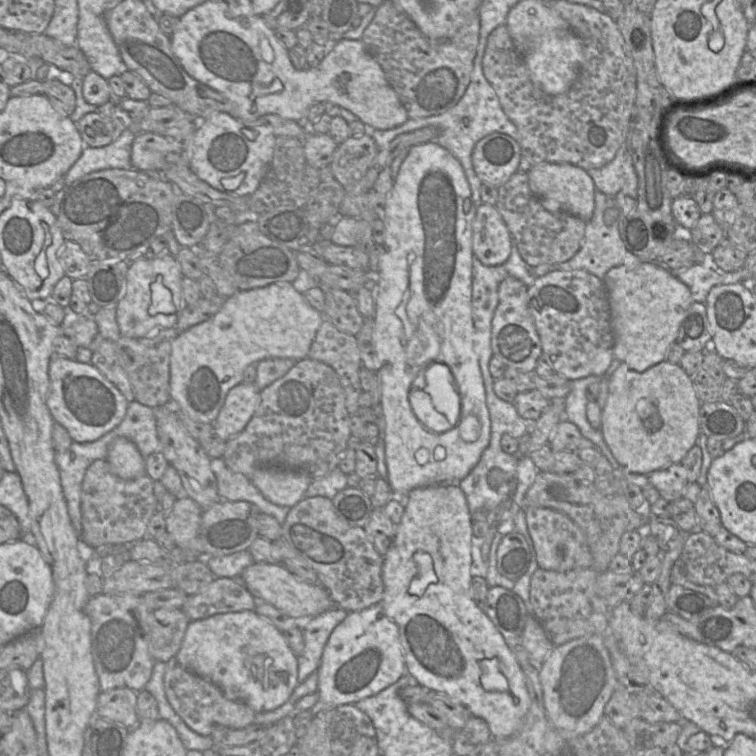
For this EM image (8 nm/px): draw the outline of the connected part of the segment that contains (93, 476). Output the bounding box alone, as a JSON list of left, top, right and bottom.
[81,459,156,549]

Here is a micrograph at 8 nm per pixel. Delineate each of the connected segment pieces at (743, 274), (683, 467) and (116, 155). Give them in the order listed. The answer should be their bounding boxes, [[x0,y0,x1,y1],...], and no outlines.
[[669,261,753,303],[622,444,702,501],[64,129,135,186]]

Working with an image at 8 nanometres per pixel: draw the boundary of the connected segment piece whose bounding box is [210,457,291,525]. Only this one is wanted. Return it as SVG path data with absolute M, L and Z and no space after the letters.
M223 457L211 459L218 495L223 501L246 501L256 505L262 514L271 515L281 525L284 523L290 507L279 506L268 501L244 475L232 471Z

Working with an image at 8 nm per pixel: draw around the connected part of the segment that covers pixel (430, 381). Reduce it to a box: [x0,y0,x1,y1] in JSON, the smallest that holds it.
[424,362,456,415]

